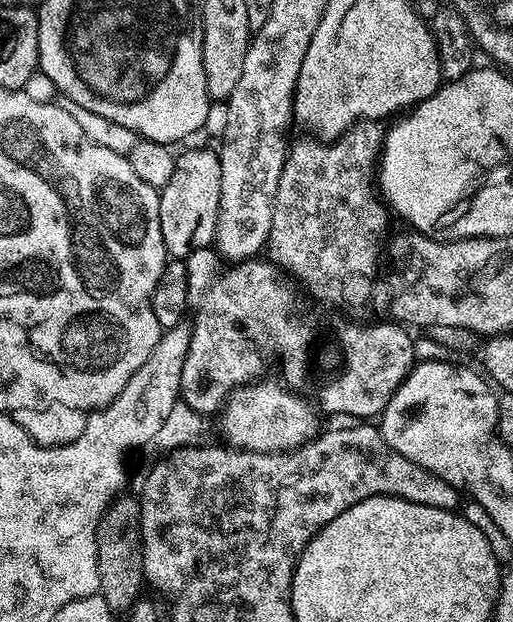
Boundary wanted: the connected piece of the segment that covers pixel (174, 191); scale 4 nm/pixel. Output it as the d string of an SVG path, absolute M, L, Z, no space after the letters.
M186 150L177 155L172 180L160 190L160 232L171 259L185 260L194 250L210 246L220 208L220 160L215 151Z

